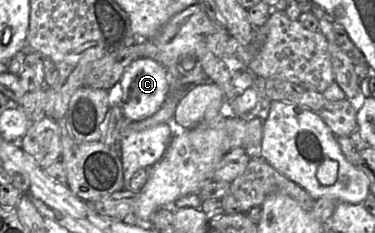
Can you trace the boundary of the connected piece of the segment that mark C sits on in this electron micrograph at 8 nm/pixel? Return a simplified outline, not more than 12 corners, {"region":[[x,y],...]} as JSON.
{"region":[[140,57],[124,71],[128,121],[154,115],[171,92],[166,67]]}

